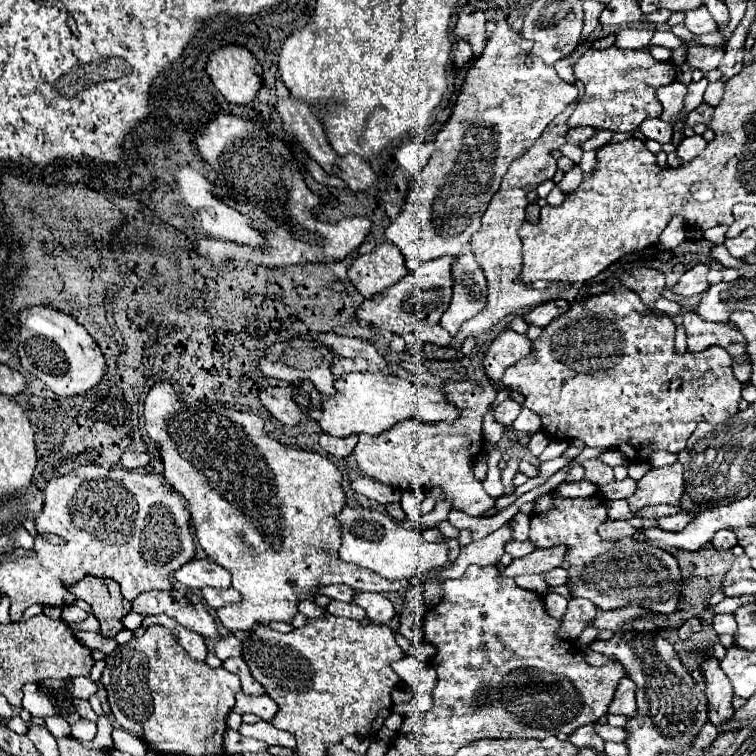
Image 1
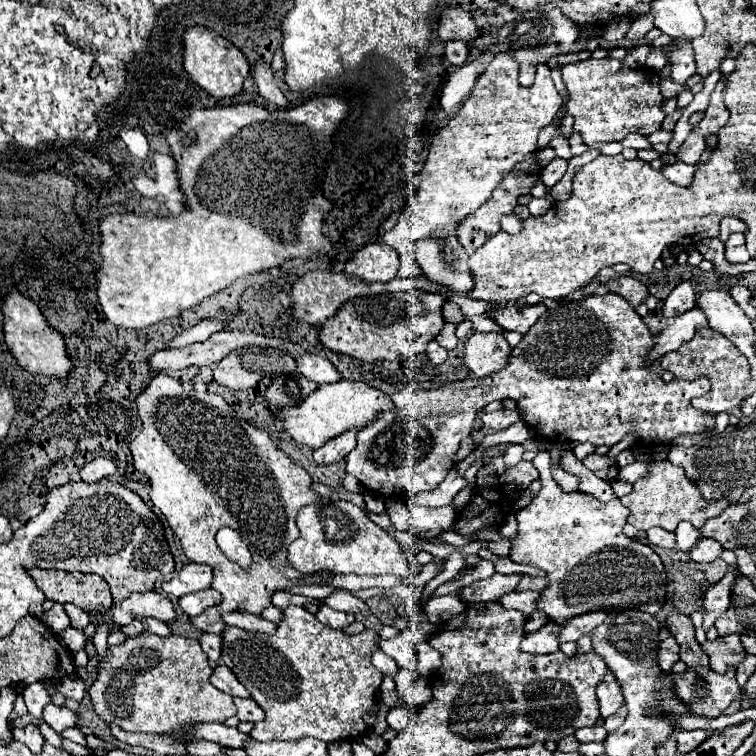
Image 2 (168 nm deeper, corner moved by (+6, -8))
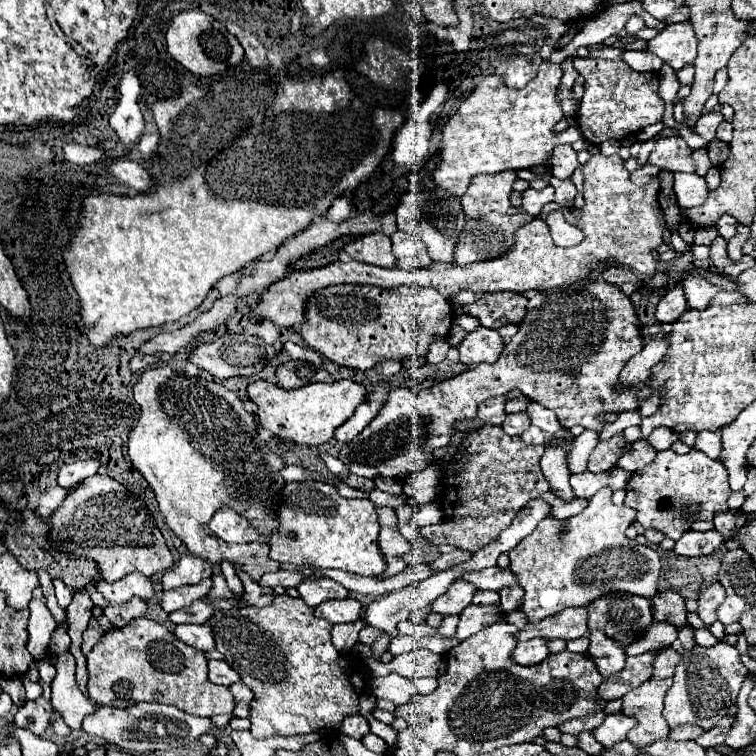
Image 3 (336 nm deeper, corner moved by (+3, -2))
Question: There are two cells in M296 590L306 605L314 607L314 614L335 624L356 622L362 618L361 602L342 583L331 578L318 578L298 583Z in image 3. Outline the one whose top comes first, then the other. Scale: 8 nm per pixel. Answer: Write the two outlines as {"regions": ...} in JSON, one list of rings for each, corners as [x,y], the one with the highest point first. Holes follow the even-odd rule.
{"regions":[[[[318,578],[298,583],[296,590],[300,593],[302,601],[308,606],[319,606],[328,600],[340,600],[352,596],[342,583],[335,582],[331,578]]],[[[355,596],[340,600],[328,600],[314,607],[314,614],[317,618],[322,618],[335,624],[356,622],[362,618],[361,602],[355,599]]]]}

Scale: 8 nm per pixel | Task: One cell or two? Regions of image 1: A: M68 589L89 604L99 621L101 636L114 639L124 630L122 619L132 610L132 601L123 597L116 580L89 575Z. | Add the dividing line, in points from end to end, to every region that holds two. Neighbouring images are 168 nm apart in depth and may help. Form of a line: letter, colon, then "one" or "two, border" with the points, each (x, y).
A: one

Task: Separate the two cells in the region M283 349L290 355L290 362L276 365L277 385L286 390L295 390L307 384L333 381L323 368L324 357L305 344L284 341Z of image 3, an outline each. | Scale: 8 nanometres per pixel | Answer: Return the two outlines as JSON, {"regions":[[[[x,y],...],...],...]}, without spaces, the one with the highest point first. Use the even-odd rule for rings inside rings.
{"regions":[[[[284,341],[283,349],[293,360],[302,360],[317,368],[323,367],[324,357],[316,350],[307,347],[305,344],[294,343],[293,341]]],[[[293,360],[276,365],[277,385],[286,390],[295,390],[307,384],[333,381],[332,376],[323,367],[317,368],[302,360]]]]}

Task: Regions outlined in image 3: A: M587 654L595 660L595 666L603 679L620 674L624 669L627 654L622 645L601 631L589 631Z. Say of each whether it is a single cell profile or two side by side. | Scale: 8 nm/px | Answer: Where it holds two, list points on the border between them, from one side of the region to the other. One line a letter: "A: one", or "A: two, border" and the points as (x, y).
A: one

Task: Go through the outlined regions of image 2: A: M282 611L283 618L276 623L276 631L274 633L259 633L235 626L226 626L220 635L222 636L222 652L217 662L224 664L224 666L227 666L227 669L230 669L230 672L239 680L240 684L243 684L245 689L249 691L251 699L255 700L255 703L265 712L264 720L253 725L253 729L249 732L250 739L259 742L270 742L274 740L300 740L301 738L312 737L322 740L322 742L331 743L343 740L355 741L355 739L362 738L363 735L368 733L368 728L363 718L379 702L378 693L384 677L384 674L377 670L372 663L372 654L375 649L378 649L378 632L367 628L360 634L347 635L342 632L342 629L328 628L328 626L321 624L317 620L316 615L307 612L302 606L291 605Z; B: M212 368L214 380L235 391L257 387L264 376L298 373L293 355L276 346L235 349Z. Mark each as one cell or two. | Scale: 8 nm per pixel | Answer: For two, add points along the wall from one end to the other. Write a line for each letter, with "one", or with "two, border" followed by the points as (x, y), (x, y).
A: one
B: one

